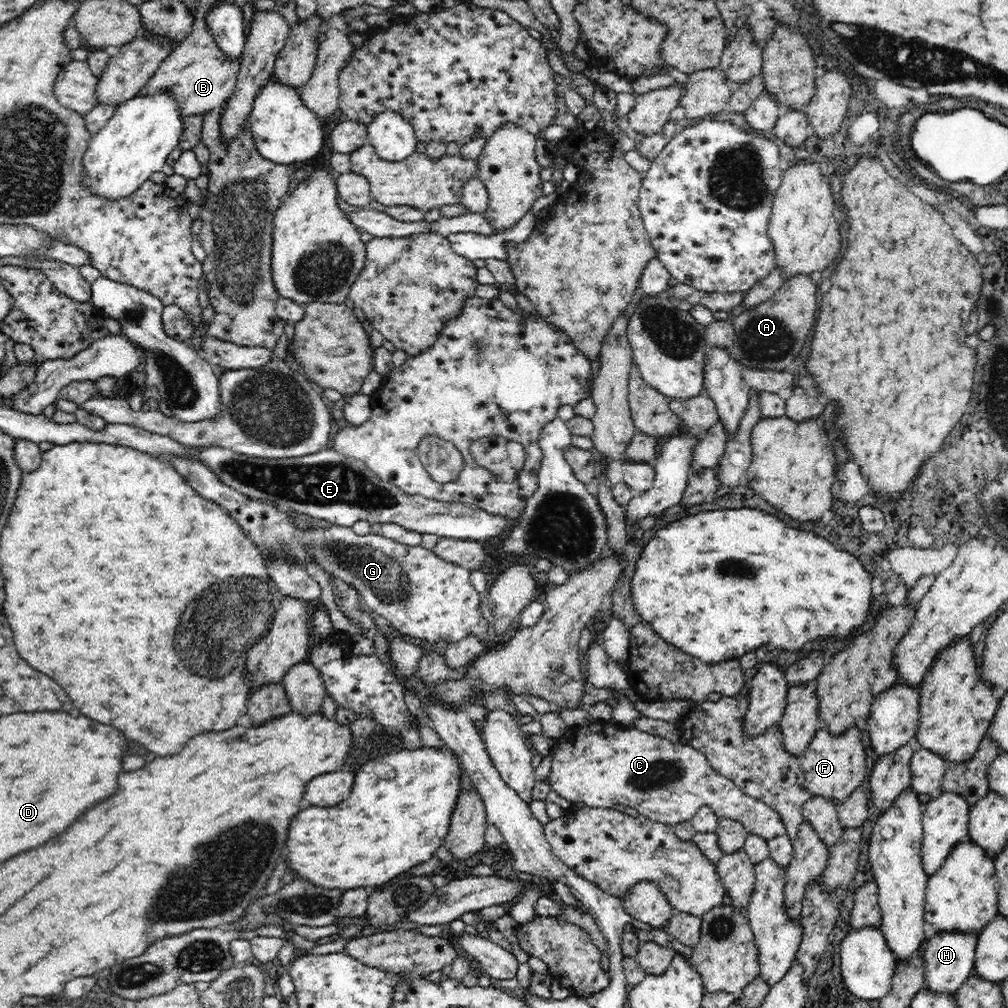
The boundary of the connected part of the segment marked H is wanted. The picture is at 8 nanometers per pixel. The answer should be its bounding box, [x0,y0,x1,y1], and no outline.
[921,933,977,994]

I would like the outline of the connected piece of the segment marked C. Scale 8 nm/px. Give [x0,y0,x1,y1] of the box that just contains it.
[549,720,786,842]

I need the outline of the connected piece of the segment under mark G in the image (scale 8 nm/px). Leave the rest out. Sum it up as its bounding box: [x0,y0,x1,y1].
[167,457,493,646]

